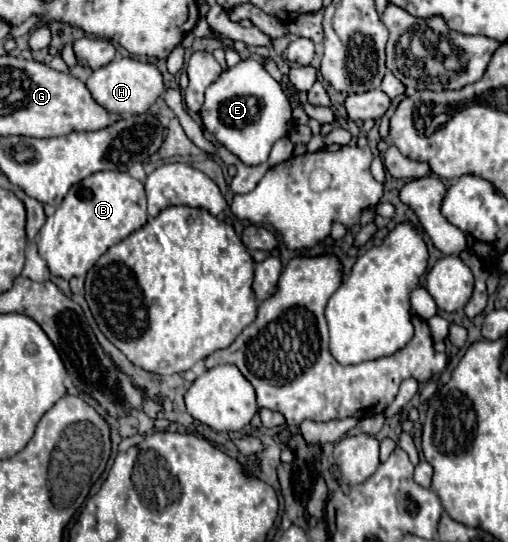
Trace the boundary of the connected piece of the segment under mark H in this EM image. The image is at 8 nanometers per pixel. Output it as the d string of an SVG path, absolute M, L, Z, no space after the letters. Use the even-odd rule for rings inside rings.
M122 57L120 61L114 59L112 63L96 69L92 77L88 79L88 89L96 103L100 103L104 109L108 109L114 117L131 117L146 113L156 99L166 91L162 73L152 63L142 63L132 57Z

